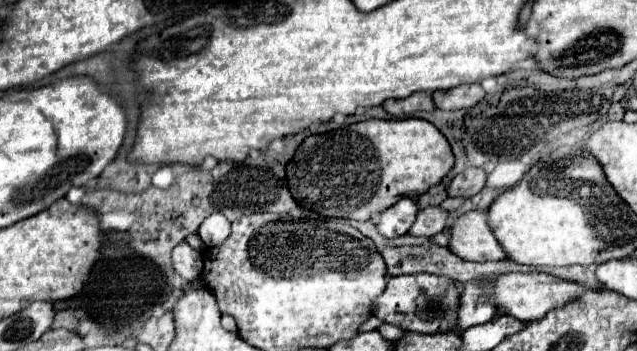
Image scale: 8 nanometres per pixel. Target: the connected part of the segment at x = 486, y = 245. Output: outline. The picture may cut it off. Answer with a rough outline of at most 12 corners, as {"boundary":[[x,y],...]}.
{"boundary":[[467,211],[449,227],[447,249],[463,261],[505,257],[487,215]]}

